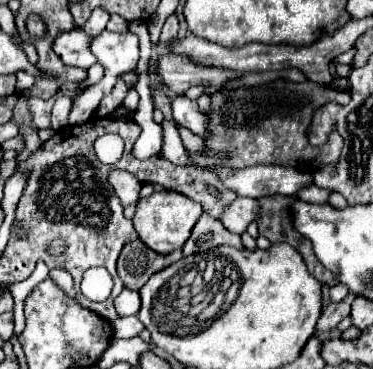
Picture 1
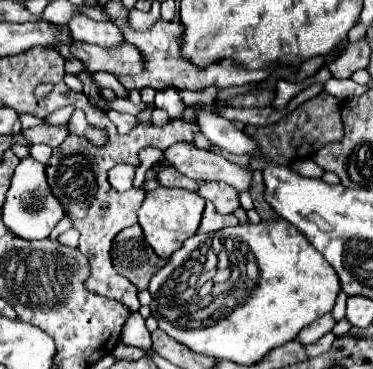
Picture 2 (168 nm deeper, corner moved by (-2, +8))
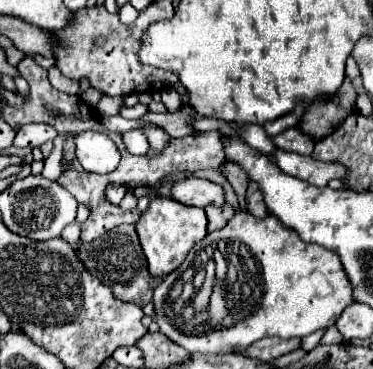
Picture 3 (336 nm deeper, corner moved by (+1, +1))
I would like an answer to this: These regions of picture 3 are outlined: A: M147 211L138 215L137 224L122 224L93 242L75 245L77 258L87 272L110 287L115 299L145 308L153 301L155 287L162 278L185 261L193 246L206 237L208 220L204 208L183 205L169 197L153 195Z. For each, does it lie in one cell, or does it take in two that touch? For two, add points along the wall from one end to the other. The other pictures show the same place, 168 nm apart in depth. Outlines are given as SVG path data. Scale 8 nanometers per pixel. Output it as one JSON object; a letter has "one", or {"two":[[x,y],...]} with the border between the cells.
{"A":{"two":[[136,224],[135,232],[146,259],[146,268],[153,276],[161,278]]}}

